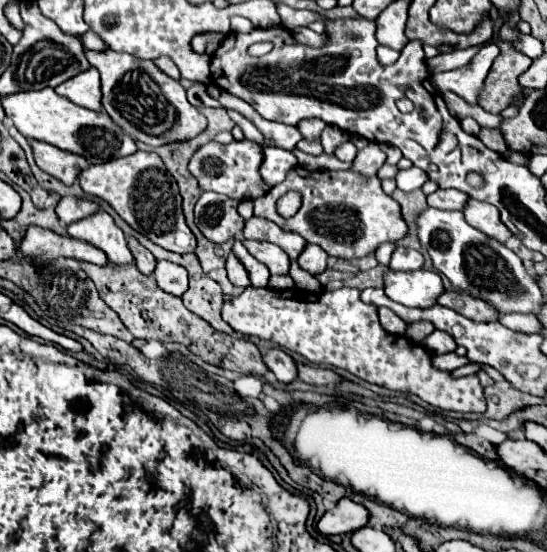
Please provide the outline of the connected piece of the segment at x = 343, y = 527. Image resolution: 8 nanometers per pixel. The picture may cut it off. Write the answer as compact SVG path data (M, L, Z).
M342 498L332 510L328 510L320 518L318 530L322 534L350 534L364 528L368 520L370 512L362 504L356 504L350 498Z

